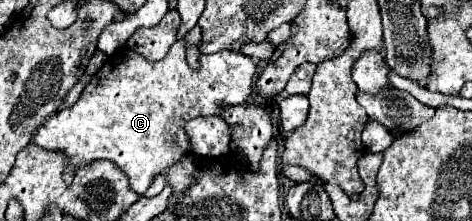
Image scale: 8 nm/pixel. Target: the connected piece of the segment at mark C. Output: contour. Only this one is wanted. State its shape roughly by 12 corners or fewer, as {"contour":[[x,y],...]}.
{"contour":[[116,51],[34,133],[66,185],[104,159],[142,195],[190,153],[186,121],[254,93],[254,59]]}

